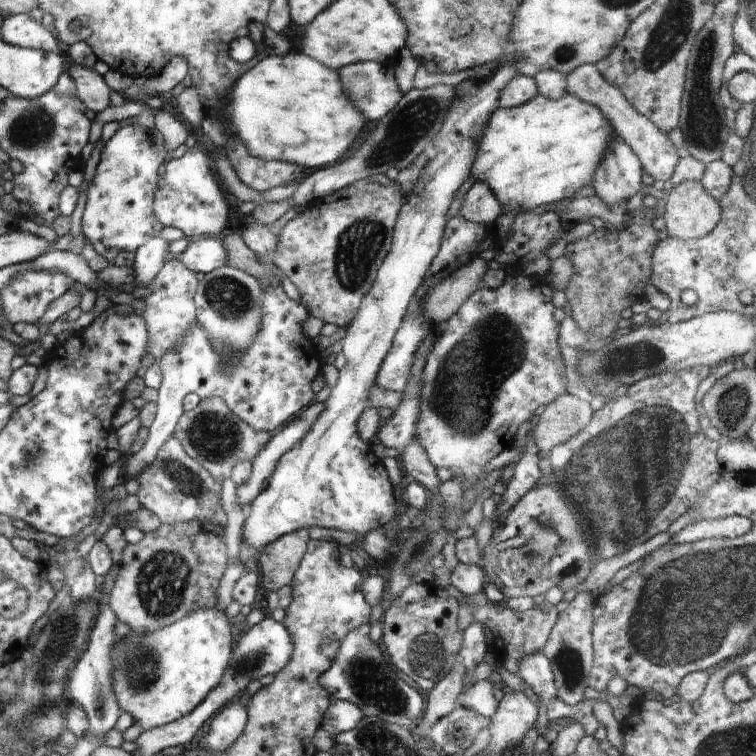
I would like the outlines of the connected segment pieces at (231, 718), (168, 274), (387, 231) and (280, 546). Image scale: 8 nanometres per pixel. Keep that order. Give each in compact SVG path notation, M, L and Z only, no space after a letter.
M236 700L228 704L209 720L210 731L201 738L198 748L206 754L216 754L228 750L244 732L247 720L247 707Z
M174 256L170 262L164 261L160 272L152 278L152 282L148 286L145 286L150 292L144 298L144 310L139 314L144 318L148 330L146 352L150 356L154 356L157 362L166 355L166 352L174 350L178 346L178 342L182 340L182 336L196 324L194 296L198 284L196 273L192 272L190 268L186 268L180 262L179 256Z
M367 179L335 190L328 196L314 199L302 212L284 225L280 232L280 240L267 260L278 266L296 286L301 302L309 315L320 318L328 324L346 328L356 318L362 298L372 288L378 268L388 256L394 224L403 201L404 192L399 184L382 185Z
M308 529L277 538L257 556L265 595L292 582L310 540Z

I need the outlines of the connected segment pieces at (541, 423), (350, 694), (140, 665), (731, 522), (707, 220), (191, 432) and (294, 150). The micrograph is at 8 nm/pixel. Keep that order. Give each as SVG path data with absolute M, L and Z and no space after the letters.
M570 393L562 394L545 405L544 412L533 422L529 436L539 450L550 452L584 430L592 420L593 410L588 401Z
M368 623L348 632L346 638L340 642L332 666L320 674L318 682L333 700L346 700L356 704L364 717L376 716L382 721L409 727L420 714L423 714L426 702L414 688L406 684L402 678L398 678L398 670L388 660L381 643L371 642L368 636Z
M216 608L192 610L184 618L154 632L131 631L112 646L112 688L122 712L128 712L142 730L166 726L190 714L220 684L232 656L230 617Z
M738 515L706 518L706 520L688 524L677 534L672 535L668 543L684 544L708 538L739 537L750 532L752 525L753 520Z
M684 181L674 186L663 199L664 235L680 240L694 240L710 234L721 218L719 201L714 200L710 193L698 181Z
M218 396L203 398L200 404L189 411L183 411L175 426L176 438L182 444L185 453L206 468L206 472L222 483L231 478L232 468L238 462L254 462L256 454L270 442L270 434L262 430L250 428L240 420L228 405Z
M286 52L278 60L276 56L266 57L240 77L228 96L228 126L226 114L220 120L216 110L209 110L198 134L208 134L214 146L222 148L226 146L226 134L234 132L244 140L254 158L290 162L305 171L338 162L350 150L367 121L354 100L342 90L338 71L304 53Z

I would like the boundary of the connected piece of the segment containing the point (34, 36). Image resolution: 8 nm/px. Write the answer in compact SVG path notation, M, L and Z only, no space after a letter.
M28 13L11 14L4 17L1 39L12 46L40 49L58 54L66 65L74 66L72 58L68 57L66 48L60 43L53 30L44 27L41 21L30 18Z

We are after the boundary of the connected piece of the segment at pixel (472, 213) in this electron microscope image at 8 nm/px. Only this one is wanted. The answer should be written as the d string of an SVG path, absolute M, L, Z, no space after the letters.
M474 183L464 195L457 217L487 225L490 222L494 223L503 212L489 186L484 183Z

